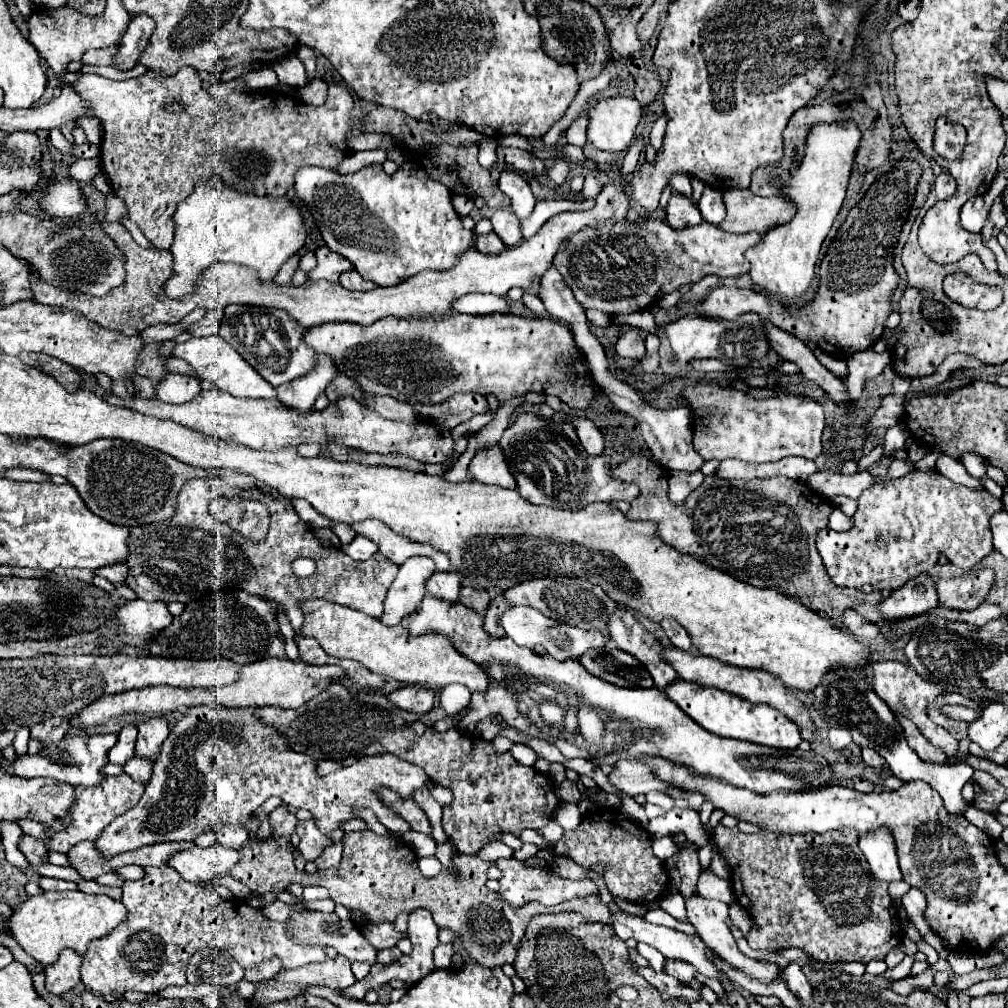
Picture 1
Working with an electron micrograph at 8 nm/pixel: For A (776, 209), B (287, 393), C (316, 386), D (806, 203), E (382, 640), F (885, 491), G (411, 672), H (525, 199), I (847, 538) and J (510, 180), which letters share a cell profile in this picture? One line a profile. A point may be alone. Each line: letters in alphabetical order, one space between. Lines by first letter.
A
B C
D
E G
F I
H J

